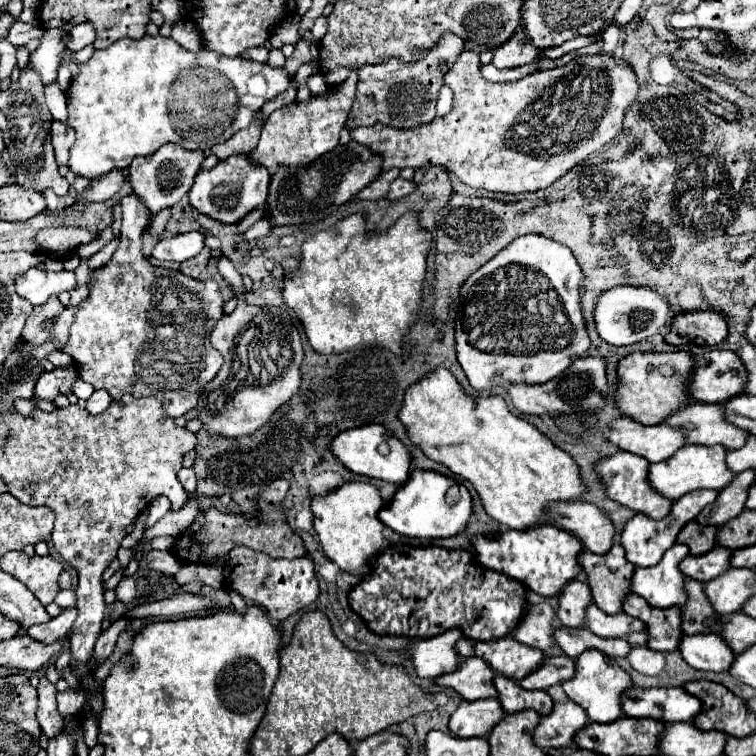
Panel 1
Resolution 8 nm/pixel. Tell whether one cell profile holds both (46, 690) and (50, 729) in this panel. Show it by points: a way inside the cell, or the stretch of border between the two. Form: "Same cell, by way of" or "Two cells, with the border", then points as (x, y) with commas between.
Same cell, by way of (46, 724)

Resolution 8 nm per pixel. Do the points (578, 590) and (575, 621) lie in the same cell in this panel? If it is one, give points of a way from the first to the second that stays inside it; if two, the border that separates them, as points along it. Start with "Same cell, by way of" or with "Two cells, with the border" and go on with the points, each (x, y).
Same cell, by way of (575, 606)

